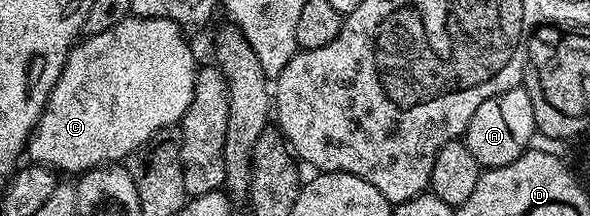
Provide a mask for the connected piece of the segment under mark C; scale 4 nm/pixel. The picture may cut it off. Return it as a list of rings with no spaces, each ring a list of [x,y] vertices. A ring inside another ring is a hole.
[[[129,16],[121,20],[121,24],[113,24],[109,32],[76,41],[49,96],[47,107],[27,139],[26,157],[40,166],[50,166],[59,172],[68,170],[72,176],[78,176],[94,166],[126,159],[161,128],[182,123],[195,95],[197,73],[195,54],[187,38],[185,31],[173,20]]]

